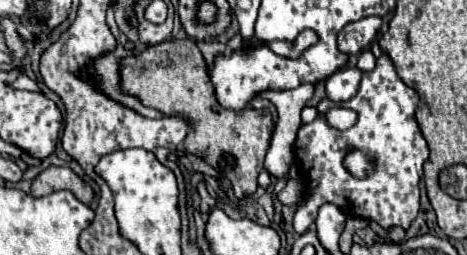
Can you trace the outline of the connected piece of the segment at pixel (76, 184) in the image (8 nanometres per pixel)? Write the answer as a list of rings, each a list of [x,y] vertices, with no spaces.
[[[47,167],[45,171],[41,171],[31,185],[31,195],[43,197],[43,195],[49,195],[49,193],[55,193],[55,191],[61,191],[61,189],[71,191],[85,205],[89,205],[95,197],[91,185],[87,185],[69,167]]]

